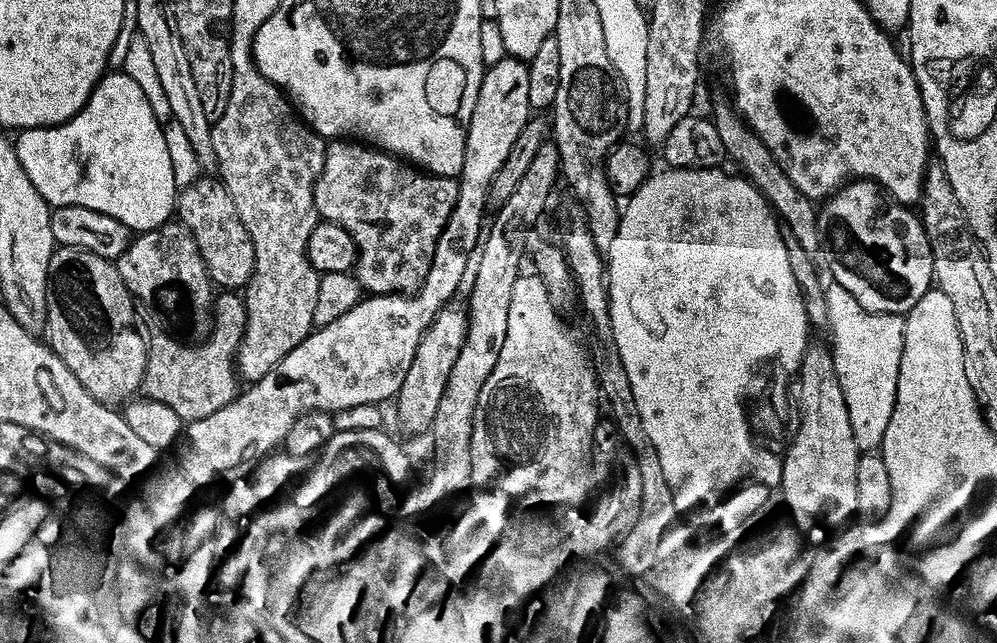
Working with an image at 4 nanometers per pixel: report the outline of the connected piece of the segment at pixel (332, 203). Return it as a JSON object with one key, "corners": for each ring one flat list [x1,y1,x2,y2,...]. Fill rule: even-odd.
{"corners":[[336,138,325,147,324,161,312,186,314,206,323,219,342,226,356,244,354,279,365,293,373,296,415,294,426,278,438,238,456,206,457,181,413,166,375,146,352,138]]}

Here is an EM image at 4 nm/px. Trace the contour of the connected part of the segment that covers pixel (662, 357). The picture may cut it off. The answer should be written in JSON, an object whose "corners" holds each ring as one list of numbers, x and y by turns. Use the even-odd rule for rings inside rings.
{"corners":[[723,167,715,168,668,168,664,172,653,171,636,192,627,197,628,205,623,205,620,216,618,234,606,253,606,285,608,288,608,309,610,310,610,327,612,327,611,343,622,356,622,364,626,368,630,387,634,392,635,405,638,406,639,417,643,428,658,452,662,462,663,473,674,494,674,502,680,514,692,513,692,504,708,504,724,492,724,488,744,481,765,484,770,490,779,489,782,478,782,460,772,453,771,447,763,448,754,443,757,433,748,418,750,415,771,416,775,411,764,404,757,404,756,389,780,388,789,384,804,357,810,343,810,325,803,305,803,295,794,282,793,271,790,270,789,255,782,242,778,216,773,207,764,199,759,191,743,175,731,176,723,172]]}

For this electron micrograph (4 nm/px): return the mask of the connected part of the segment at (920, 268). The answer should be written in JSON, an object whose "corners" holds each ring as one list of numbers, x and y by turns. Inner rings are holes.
{"corners":[[863,178,845,183,819,205,817,228,820,231,820,248,832,271,831,279,850,290,850,294,854,294,854,298,858,298,866,310,895,316,907,314,933,287,931,244,921,217,912,211,909,205,899,204,876,181]]}

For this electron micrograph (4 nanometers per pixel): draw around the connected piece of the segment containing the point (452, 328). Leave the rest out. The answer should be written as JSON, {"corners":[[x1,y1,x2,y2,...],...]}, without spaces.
{"corners":[[449,302,436,313,424,336,418,342,418,350,414,350,414,360,410,370,402,381,401,389,394,397,396,412,400,415,400,424,408,432,427,433,432,427,432,416,442,398,443,388,450,377,451,367,459,356,464,335,467,334,468,314,463,303]]}

